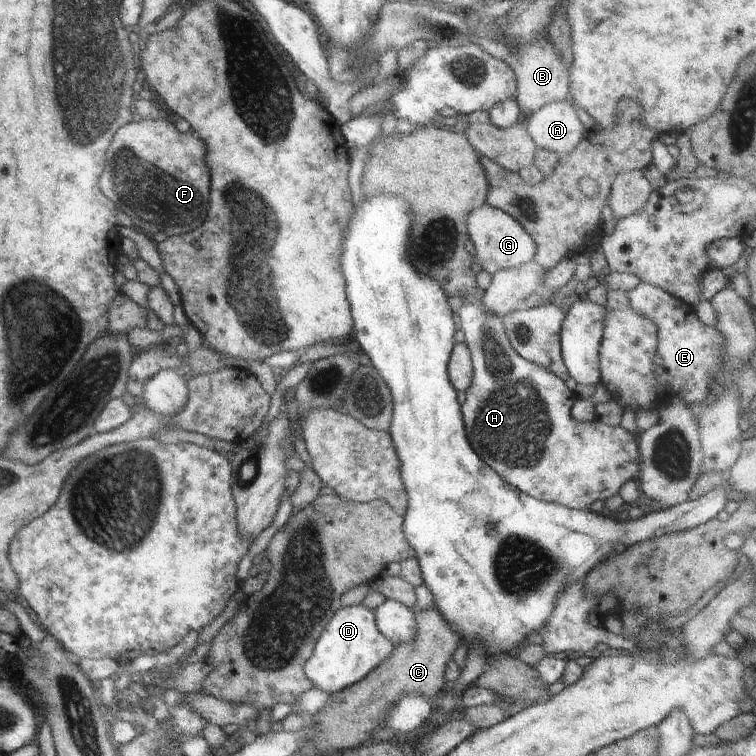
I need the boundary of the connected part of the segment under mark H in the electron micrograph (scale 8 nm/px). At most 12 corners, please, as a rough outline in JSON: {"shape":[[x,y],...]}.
{"shape":[[481,302],[455,315],[480,460],[588,510],[639,476],[637,434],[571,415]]}

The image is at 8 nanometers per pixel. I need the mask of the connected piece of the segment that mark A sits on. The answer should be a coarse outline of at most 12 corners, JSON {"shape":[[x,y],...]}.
{"shape":[[569,100],[539,108],[526,128],[558,158],[585,133]]}

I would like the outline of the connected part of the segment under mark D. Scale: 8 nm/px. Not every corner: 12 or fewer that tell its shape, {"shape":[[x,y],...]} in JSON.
{"shape":[[361,604],[338,609],[304,674],[330,695],[390,657],[394,642]]}

